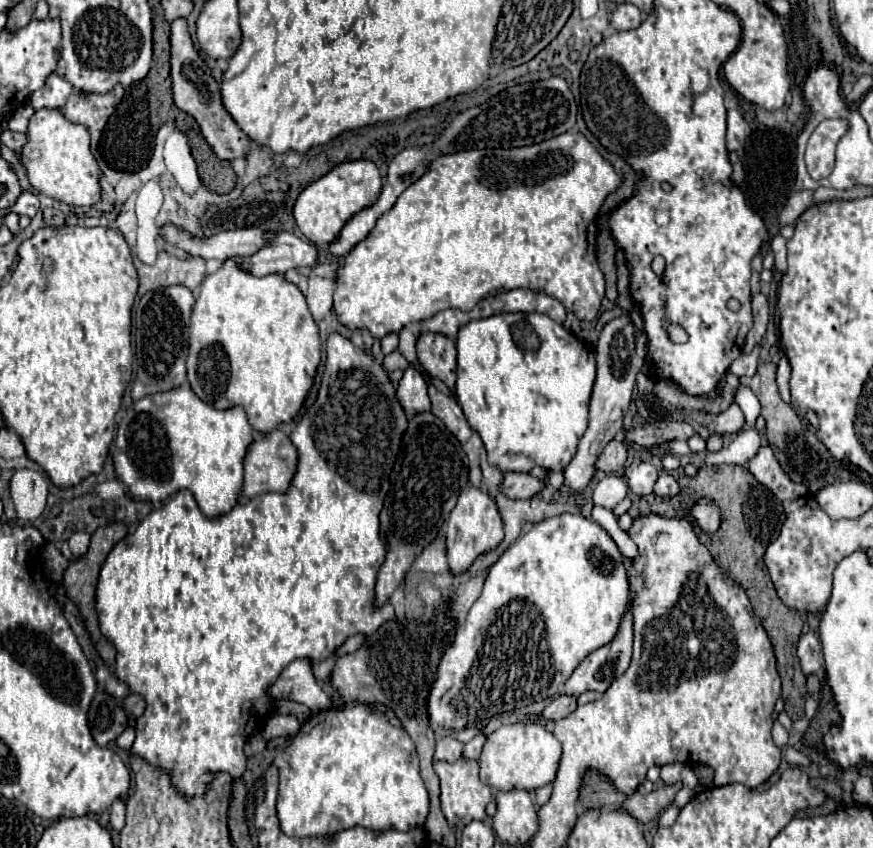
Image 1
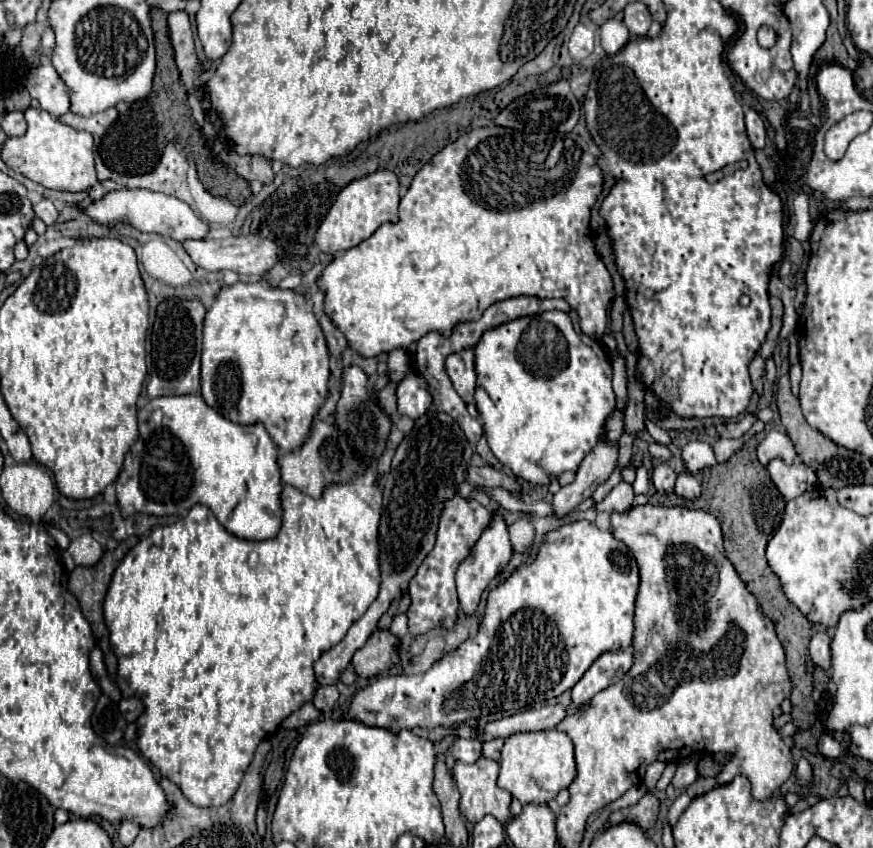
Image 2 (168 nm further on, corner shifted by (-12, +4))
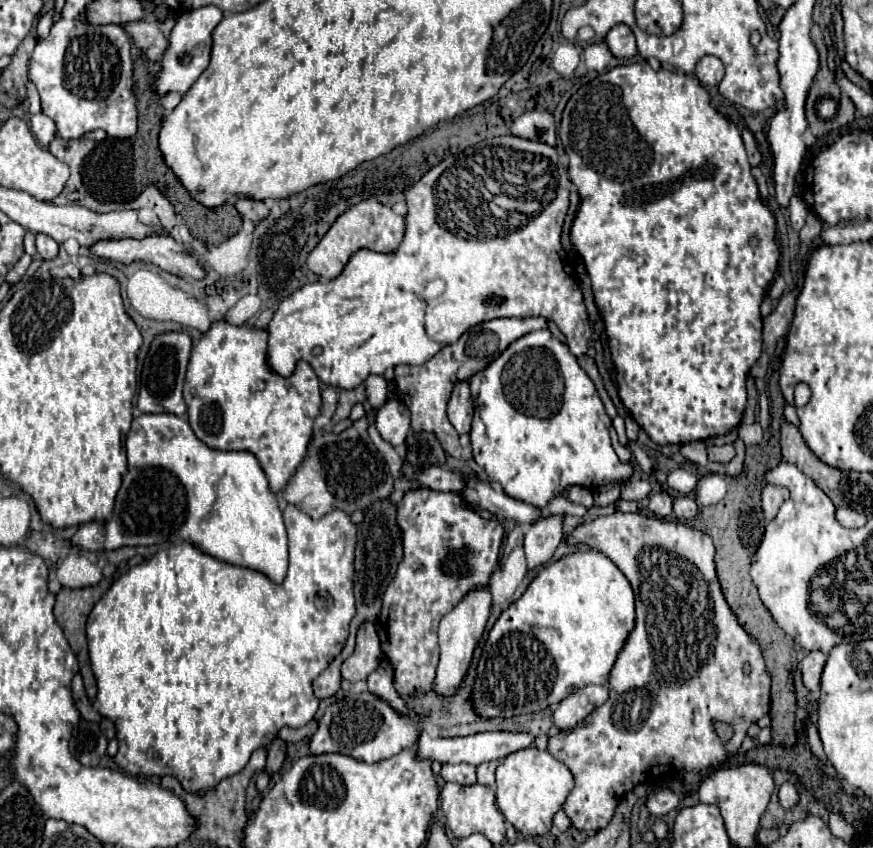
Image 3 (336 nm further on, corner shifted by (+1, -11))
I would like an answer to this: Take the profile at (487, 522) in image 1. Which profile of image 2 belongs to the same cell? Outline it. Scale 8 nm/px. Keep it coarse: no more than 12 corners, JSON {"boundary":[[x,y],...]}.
{"boundary":[[493,515],[457,571],[459,613],[475,615],[511,551],[505,521]]}

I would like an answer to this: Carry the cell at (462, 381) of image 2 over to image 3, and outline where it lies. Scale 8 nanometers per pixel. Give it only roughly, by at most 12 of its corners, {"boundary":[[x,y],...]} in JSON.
{"boundary":[[456,382],[448,418],[460,434],[470,432],[474,404],[468,382]]}

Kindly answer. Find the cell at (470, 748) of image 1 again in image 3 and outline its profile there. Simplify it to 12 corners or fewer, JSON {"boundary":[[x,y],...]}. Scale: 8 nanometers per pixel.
{"boundary":[[498,760],[484,762],[476,768],[478,784],[494,786]]}

